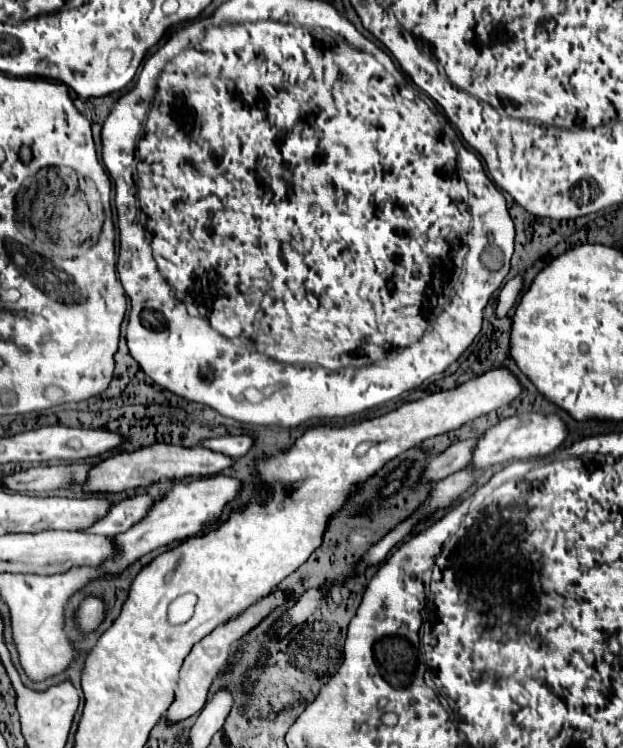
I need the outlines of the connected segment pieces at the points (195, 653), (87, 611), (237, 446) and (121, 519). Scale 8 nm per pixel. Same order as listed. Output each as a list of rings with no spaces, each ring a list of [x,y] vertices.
[[[273,592],[271,596],[259,600],[257,604],[249,606],[243,614],[239,614],[237,618],[225,622],[223,626],[215,628],[211,634],[207,634],[201,642],[197,642],[193,646],[193,650],[189,652],[189,656],[185,658],[183,666],[181,666],[181,674],[179,674],[179,682],[177,682],[177,690],[175,690],[175,698],[169,706],[169,710],[165,712],[165,720],[167,720],[167,726],[173,726],[173,724],[179,724],[183,720],[187,720],[189,716],[201,712],[201,708],[205,706],[207,702],[207,692],[209,692],[209,686],[211,682],[215,680],[215,676],[219,674],[219,670],[223,668],[223,662],[227,662],[229,658],[229,652],[231,652],[231,646],[235,642],[239,642],[245,634],[249,634],[253,628],[257,628],[261,624],[261,620],[275,608],[275,606],[281,606],[285,602],[285,596],[281,592]]]
[[[85,598],[81,602],[75,618],[83,632],[93,632],[103,620],[103,600],[101,598]]]
[[[221,436],[221,438],[201,440],[199,446],[207,448],[207,450],[221,452],[221,454],[227,454],[231,458],[239,458],[239,456],[243,456],[251,450],[253,440],[249,436]]]
[[[141,494],[141,496],[133,496],[133,498],[113,502],[111,510],[107,510],[105,518],[99,518],[99,522],[93,522],[91,526],[87,526],[87,530],[81,530],[81,532],[101,534],[101,536],[121,534],[127,528],[131,528],[135,522],[139,522],[147,514],[149,506],[161,496],[163,494],[157,494],[157,496]]]

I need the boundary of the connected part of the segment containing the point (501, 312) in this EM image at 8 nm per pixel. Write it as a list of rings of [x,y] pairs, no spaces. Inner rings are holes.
[[[521,276],[509,280],[509,282],[503,286],[503,290],[501,290],[501,294],[499,294],[499,300],[497,300],[497,310],[495,310],[495,316],[497,316],[497,318],[505,318],[505,316],[507,316],[509,308],[515,304],[519,292],[521,292]]]

